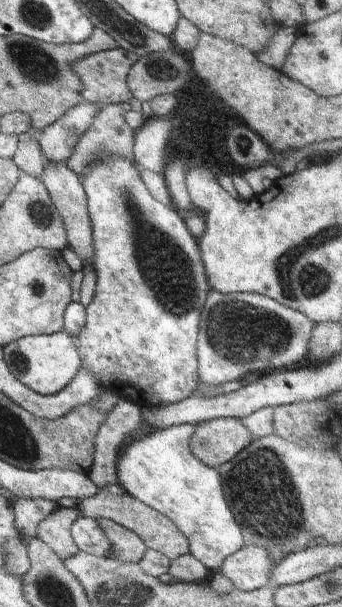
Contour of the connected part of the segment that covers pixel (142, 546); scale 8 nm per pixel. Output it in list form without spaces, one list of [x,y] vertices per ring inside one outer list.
[[[95,519],[111,543],[109,558],[138,563],[146,553],[146,544],[133,532],[109,519]]]

